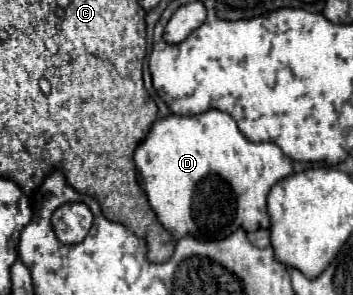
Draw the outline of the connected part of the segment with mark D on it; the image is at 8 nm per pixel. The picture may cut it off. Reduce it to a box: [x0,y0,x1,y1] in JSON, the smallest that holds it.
[134,111,292,241]

